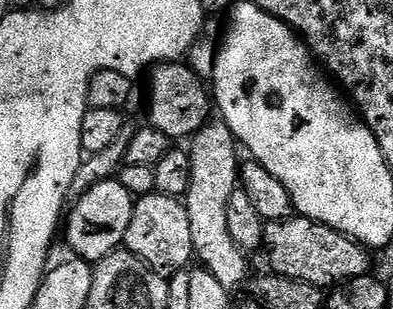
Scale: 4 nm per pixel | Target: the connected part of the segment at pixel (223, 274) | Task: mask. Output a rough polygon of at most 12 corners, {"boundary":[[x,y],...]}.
{"boundary":[[221,120],[192,136],[185,196],[194,258],[224,288],[247,255],[228,232],[239,143]]}

